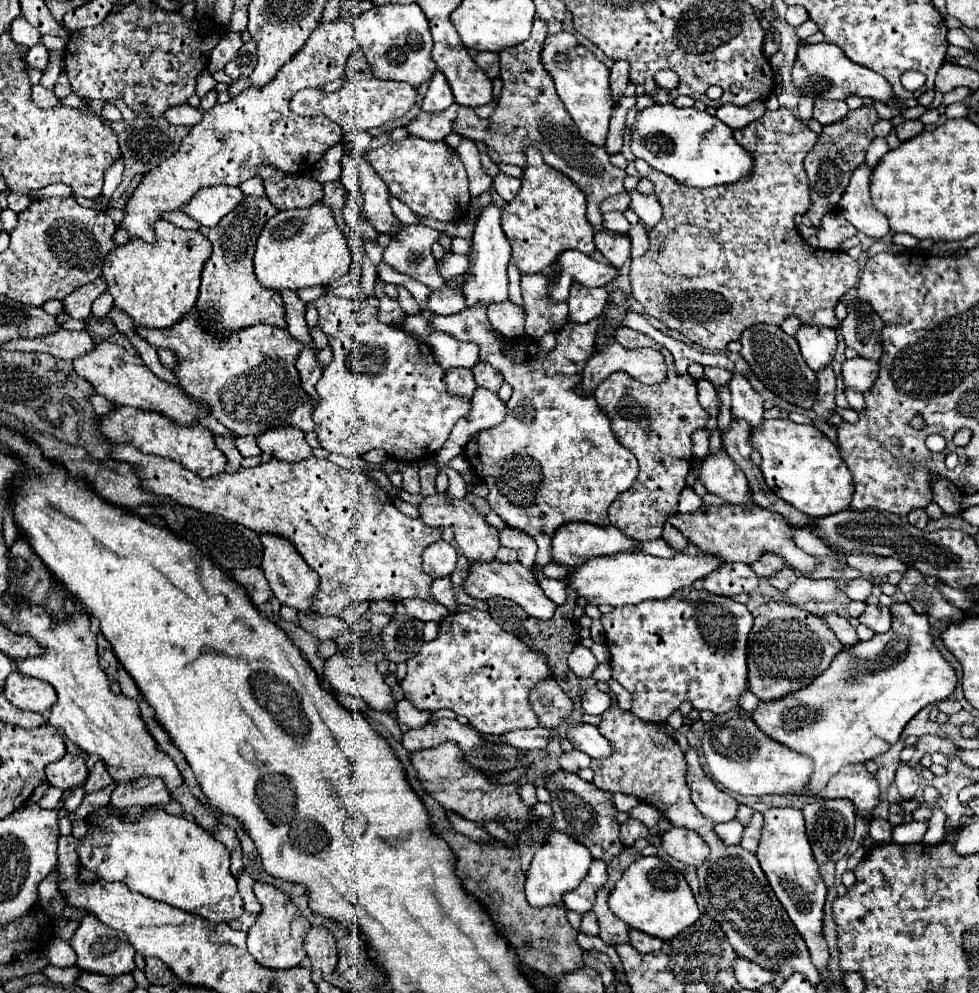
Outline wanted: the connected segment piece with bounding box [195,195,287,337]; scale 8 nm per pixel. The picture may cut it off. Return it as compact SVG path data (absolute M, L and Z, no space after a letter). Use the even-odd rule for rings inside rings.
M245 195L241 205L237 205L219 225L215 227L199 227L199 231L211 241L213 253L205 261L201 273L201 291L197 299L197 313L201 315L201 323L219 337L227 337L247 325L253 323L269 323L275 327L285 327L285 307L281 301L281 293L273 289L263 289L253 273L253 251L257 237L267 223L279 209L271 205L267 197Z

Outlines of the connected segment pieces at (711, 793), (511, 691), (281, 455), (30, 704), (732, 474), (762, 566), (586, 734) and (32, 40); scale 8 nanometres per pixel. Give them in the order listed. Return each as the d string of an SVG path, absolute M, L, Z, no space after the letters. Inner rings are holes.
M693 747L687 749L685 761L687 761L687 787L691 791L691 801L703 813L703 817L715 823L735 819L735 811L739 803L733 799L733 795L719 789L713 783L713 779L705 775L699 763L699 755Z
M469 609L465 613L449 613L439 623L439 635L435 641L429 641L421 647L419 655L415 655L407 663L407 675L401 683L405 697L413 703L417 709L451 709L457 715L465 715L469 723L483 731L501 735L513 729L533 729L539 725L537 715L533 713L529 705L529 691L535 683L543 681L545 677L551 677L547 659L539 653L531 651L523 641L519 641L515 635L503 631L489 613L479 609Z
M295 427L269 429L267 433L261 433L257 437L257 445L261 451L289 463L303 461L311 455L311 447L305 443L303 431Z
M13 671L7 677L3 695L15 707L23 711L37 711L37 713L49 711L57 699L55 689L51 685L47 685L45 681L33 679L33 677L23 677L19 671Z
M723 449L719 453L705 455L699 469L699 479L709 493L723 497L731 505L749 503L751 491L747 479Z
M763 553L755 563L751 563L751 569L757 575L761 575L761 577L771 577L777 571L781 571L785 565L787 563L779 555L775 555L775 553Z
M579 723L567 731L567 739L573 743L575 749L587 753L593 759L609 757L611 755L611 743L605 741L605 737L599 733L597 727Z
M21 16L13 21L10 33L17 44L25 45L29 49L41 42L40 32Z

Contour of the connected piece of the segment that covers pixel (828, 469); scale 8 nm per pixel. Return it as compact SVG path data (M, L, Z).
M769 419L759 425L759 429L751 429L751 443L761 453L761 473L769 489L789 505L797 507L801 513L819 519L843 509L849 509L853 497L853 477L843 463L837 447L813 425L797 425L789 419Z

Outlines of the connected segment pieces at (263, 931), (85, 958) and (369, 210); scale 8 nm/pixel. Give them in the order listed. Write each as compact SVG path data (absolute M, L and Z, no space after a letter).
M257 881L253 885L253 891L261 903L263 911L259 913L253 927L249 929L249 939L247 939L249 953L255 957L255 961L259 965L269 967L269 969L297 967L307 957L307 953L303 949L303 939L305 939L307 931L311 929L311 923L307 921L307 917L301 915L301 911L293 905L293 901L275 885Z
M87 913L83 917L83 921L79 923L79 927L71 939L71 947L77 953L79 969L85 969L91 973L103 973L107 977L117 977L119 973L131 973L135 969L135 961L133 961L135 949L127 941L125 933L103 925L103 921L99 921L99 917L95 917L91 913Z
M357 157L359 173L363 179L363 213L365 219L375 227L379 235L395 235L399 233L399 227L403 223L395 217L395 213L389 207L389 189L383 185L383 181L375 175L375 171L367 165L365 157Z

